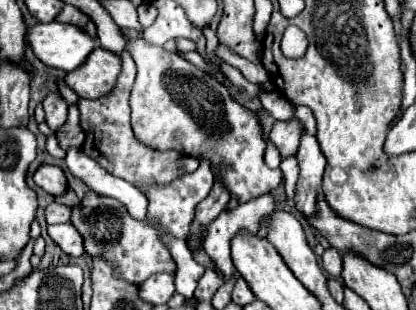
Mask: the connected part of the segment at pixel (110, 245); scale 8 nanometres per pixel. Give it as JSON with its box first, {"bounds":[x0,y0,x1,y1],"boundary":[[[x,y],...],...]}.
{"bounds":[72,193,176,283],"boundary":[[[88,193],[84,201],[80,201],[72,209],[72,223],[84,237],[86,253],[90,257],[104,255],[112,265],[116,265],[116,273],[126,281],[140,283],[146,281],[152,273],[176,271],[176,263],[172,261],[172,255],[168,253],[168,249],[164,249],[164,243],[160,241],[160,231],[128,217],[122,203],[112,197]]]}

